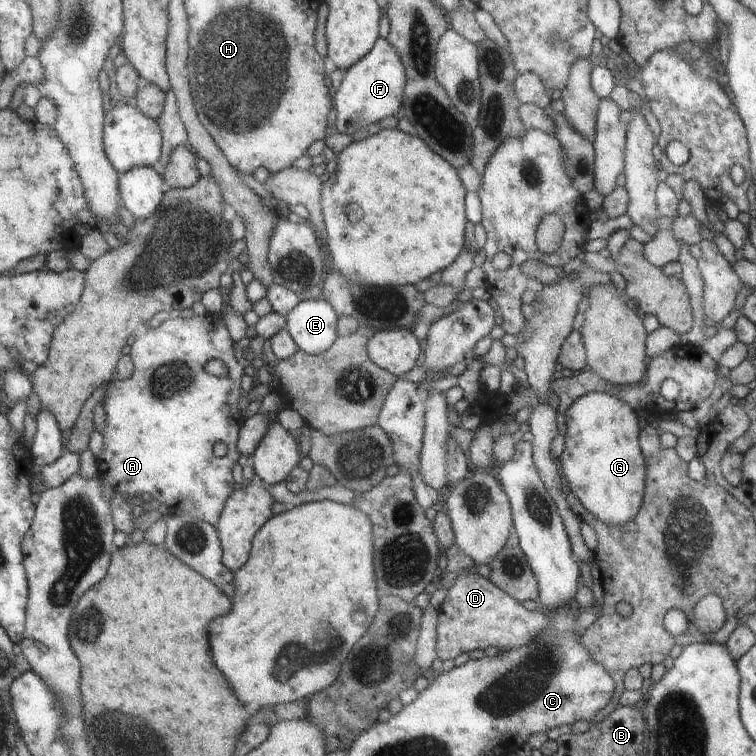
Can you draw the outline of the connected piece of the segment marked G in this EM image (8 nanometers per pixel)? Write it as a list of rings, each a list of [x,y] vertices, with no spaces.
[[[590,393],[576,400],[565,413],[566,433],[564,452],[559,457],[562,472],[566,476],[566,491],[574,494],[585,510],[592,512],[606,526],[623,527],[632,522],[634,514],[644,502],[646,472],[645,456],[641,448],[642,416],[620,397],[609,393]]]

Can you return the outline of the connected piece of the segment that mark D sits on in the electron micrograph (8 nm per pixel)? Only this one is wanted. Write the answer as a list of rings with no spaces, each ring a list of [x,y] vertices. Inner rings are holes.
[[[467,570],[462,572],[452,583],[448,584],[448,592],[444,604],[438,608],[436,630],[437,644],[436,655],[440,660],[458,660],[460,654],[469,652],[482,652],[487,648],[497,648],[503,651],[513,651],[530,644],[550,628],[550,617],[543,610],[534,611],[534,608],[524,608],[520,601],[514,600],[504,590],[497,588],[488,578],[482,577],[482,572]]]

